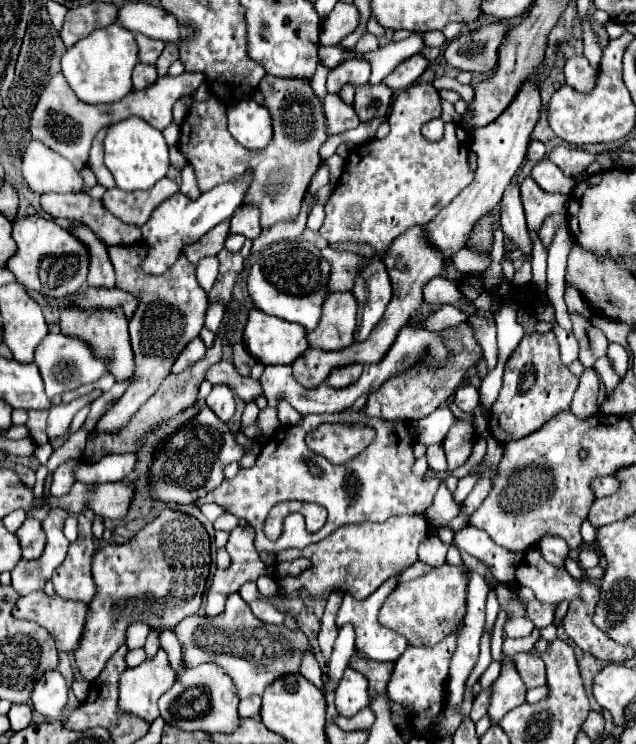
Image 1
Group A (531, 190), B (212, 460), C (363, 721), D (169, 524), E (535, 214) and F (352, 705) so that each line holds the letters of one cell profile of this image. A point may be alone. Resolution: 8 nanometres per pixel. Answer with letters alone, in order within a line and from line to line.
A E
B
C
D
F

